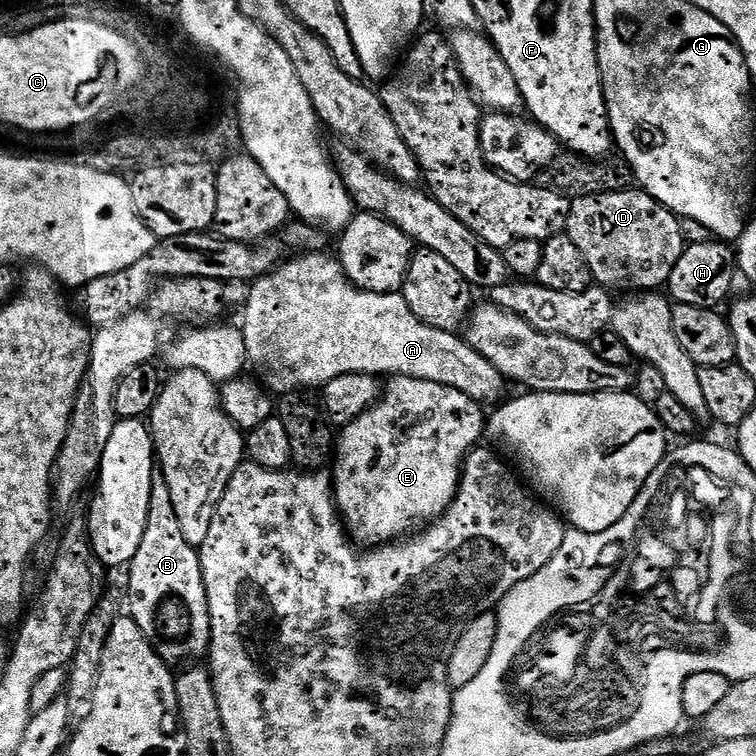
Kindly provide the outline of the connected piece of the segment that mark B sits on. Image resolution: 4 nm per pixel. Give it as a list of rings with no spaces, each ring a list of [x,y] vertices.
[[[157,470],[152,476],[152,493],[150,494],[150,514],[146,522],[146,534],[142,538],[142,546],[138,546],[138,554],[132,560],[130,565],[132,573],[128,576],[128,600],[126,596],[126,604],[132,607],[130,619],[137,624],[142,630],[142,634],[146,634],[146,638],[150,642],[152,649],[157,652],[169,666],[177,666],[183,660],[192,660],[188,662],[196,662],[199,656],[207,657],[212,647],[212,609],[210,607],[210,594],[204,585],[204,571],[200,565],[200,554],[197,549],[190,546],[190,542],[186,542],[186,538],[182,538],[182,526],[178,526],[178,514],[174,514],[174,502],[170,502],[170,486],[166,486],[166,478],[163,472]]]

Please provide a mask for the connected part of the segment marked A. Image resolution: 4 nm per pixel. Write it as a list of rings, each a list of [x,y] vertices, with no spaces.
[[[320,252],[293,255],[293,260],[285,259],[279,267],[251,285],[252,293],[244,308],[242,331],[249,361],[256,366],[255,375],[269,393],[319,389],[346,374],[366,374],[377,378],[409,376],[438,382],[442,386],[457,388],[484,406],[488,406],[491,400],[501,399],[499,396],[506,387],[504,377],[491,362],[468,345],[467,339],[455,332],[443,332],[424,324],[410,310],[403,295],[383,296],[362,291],[349,280],[339,259],[331,260],[324,255]]]

